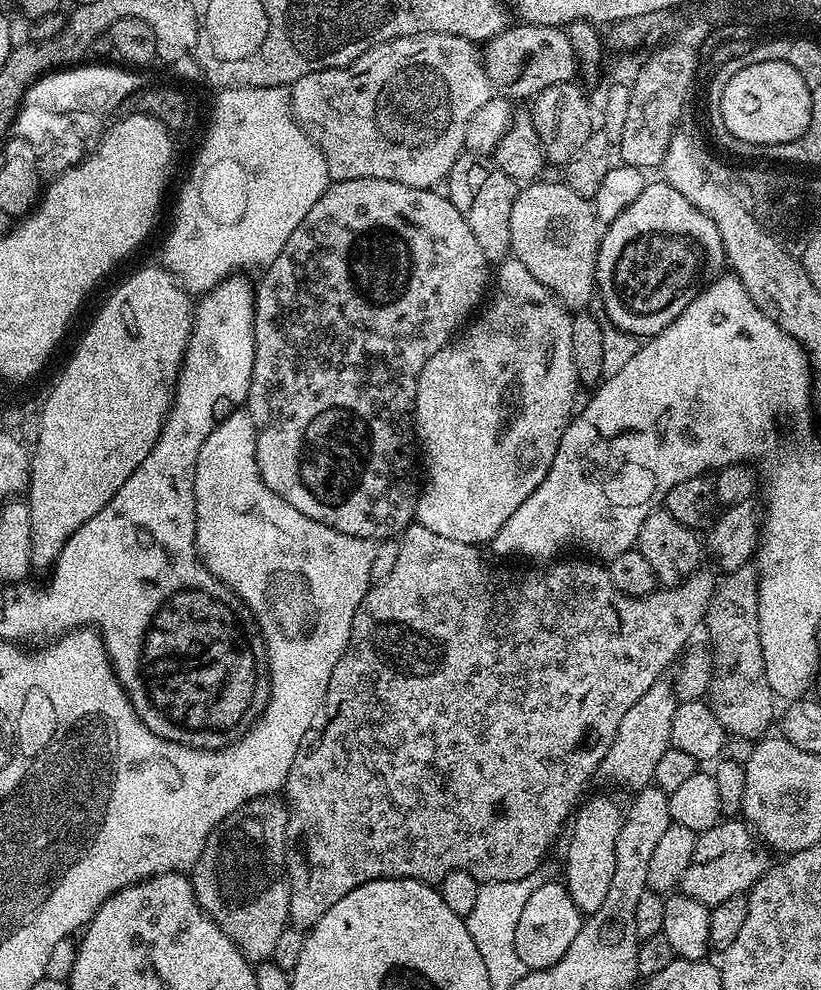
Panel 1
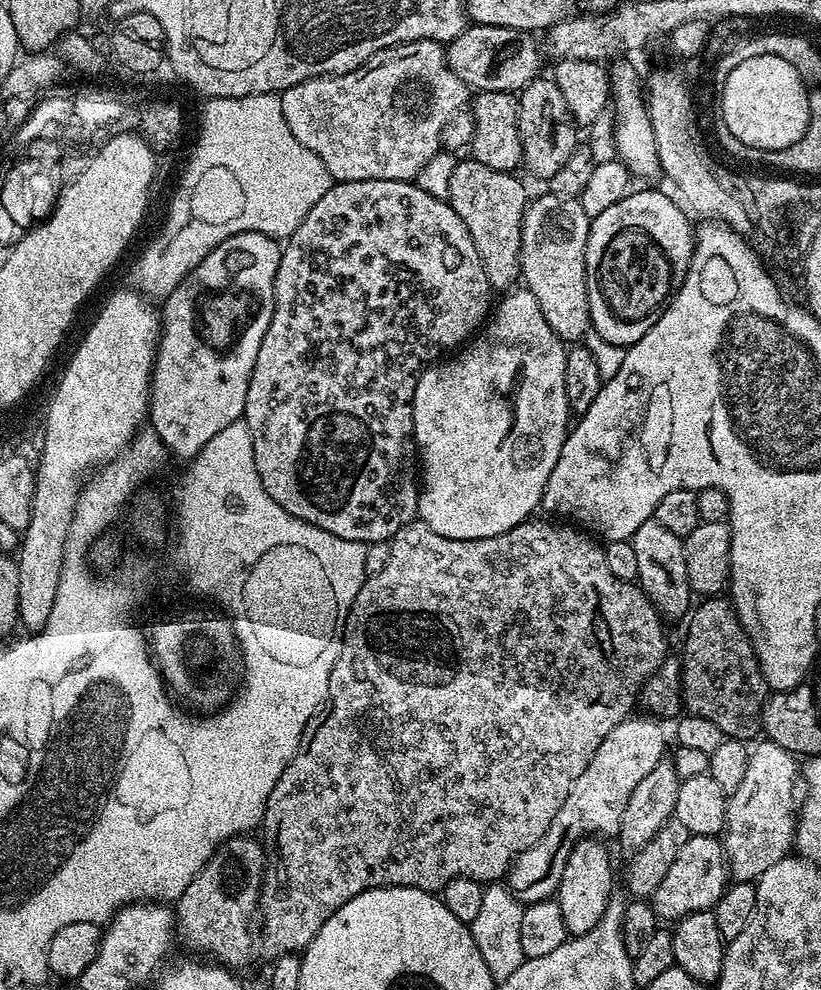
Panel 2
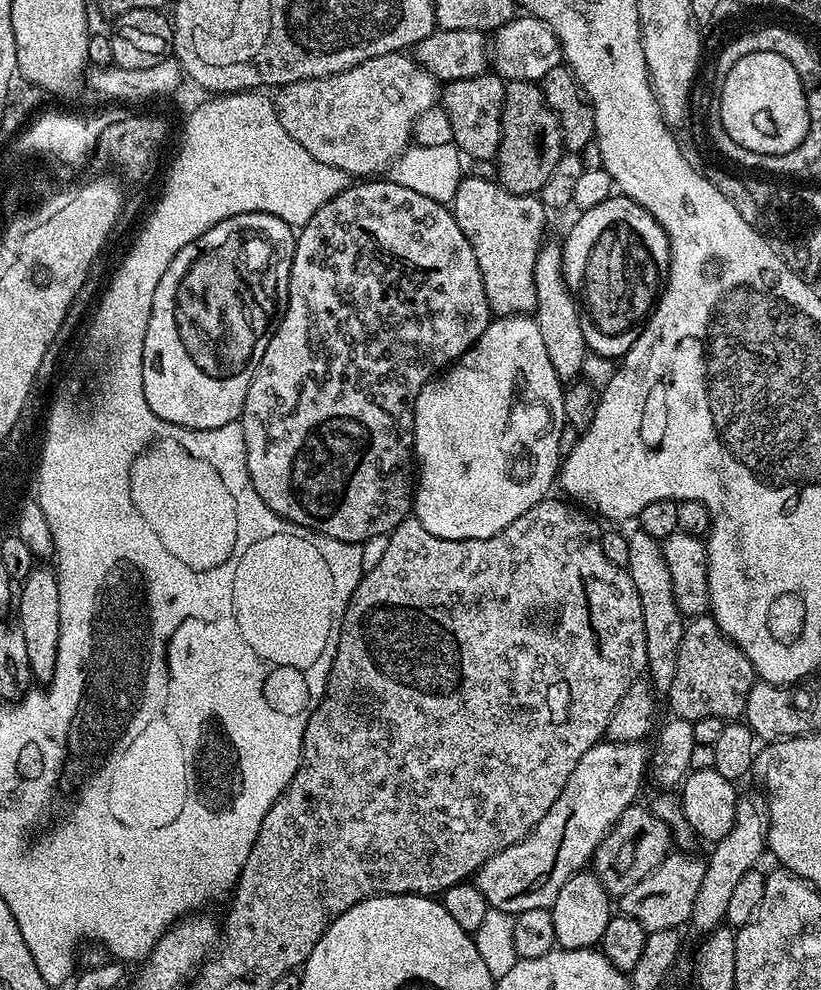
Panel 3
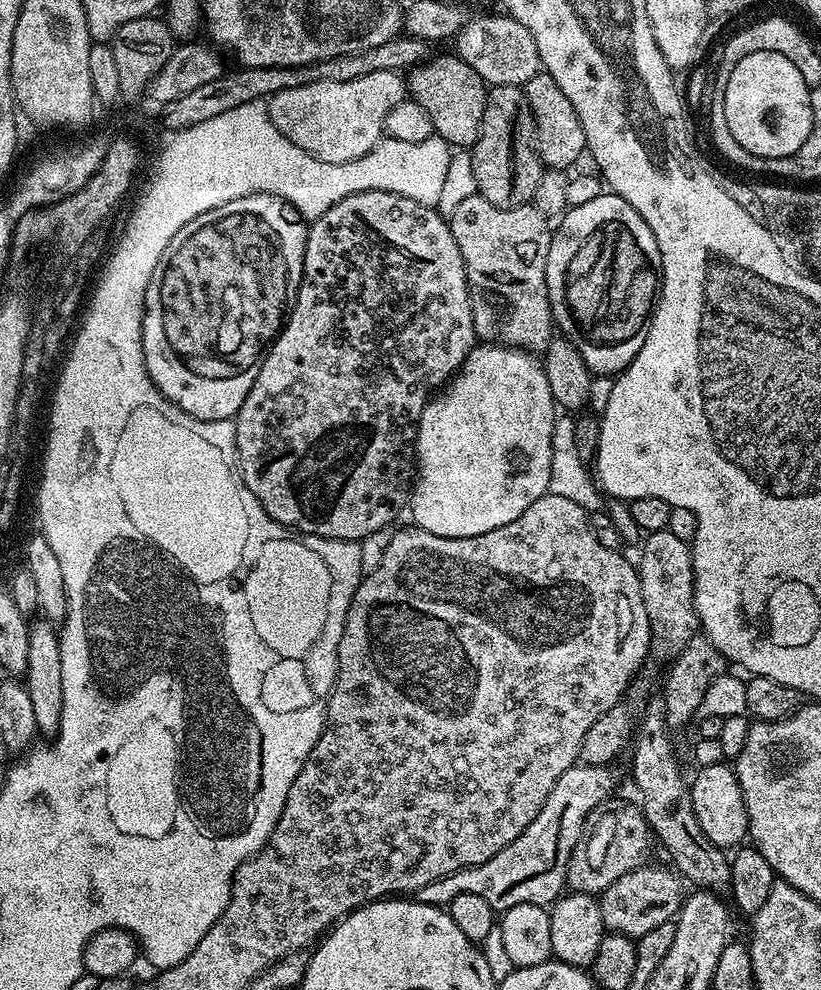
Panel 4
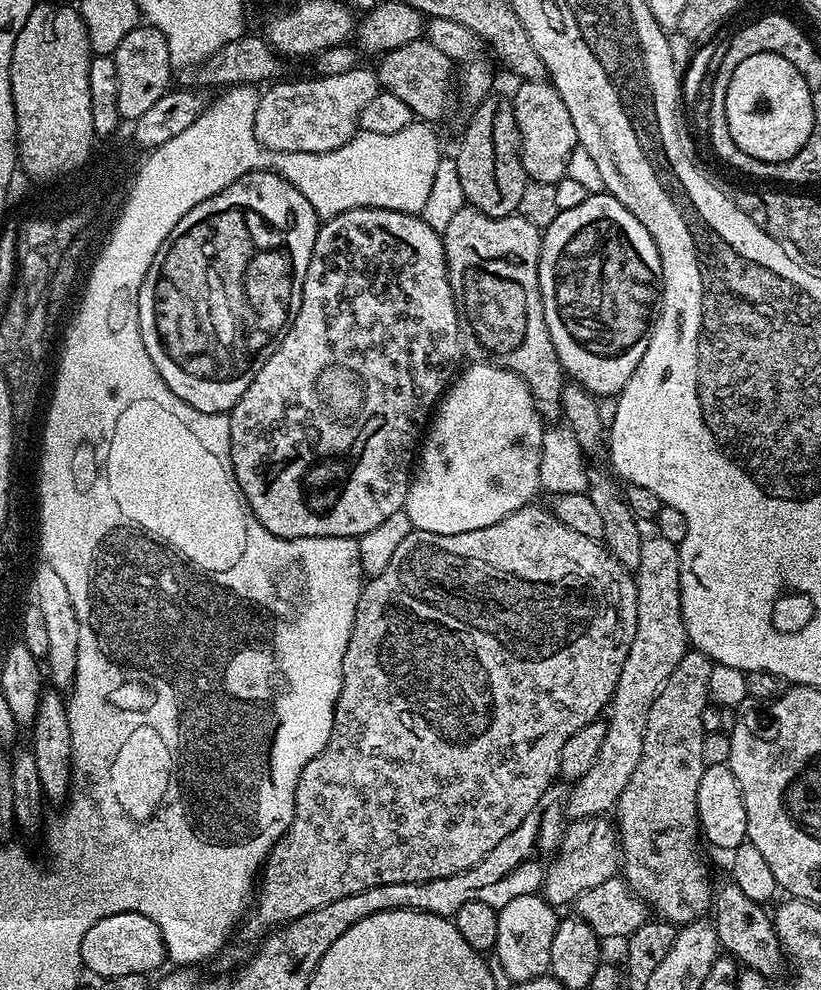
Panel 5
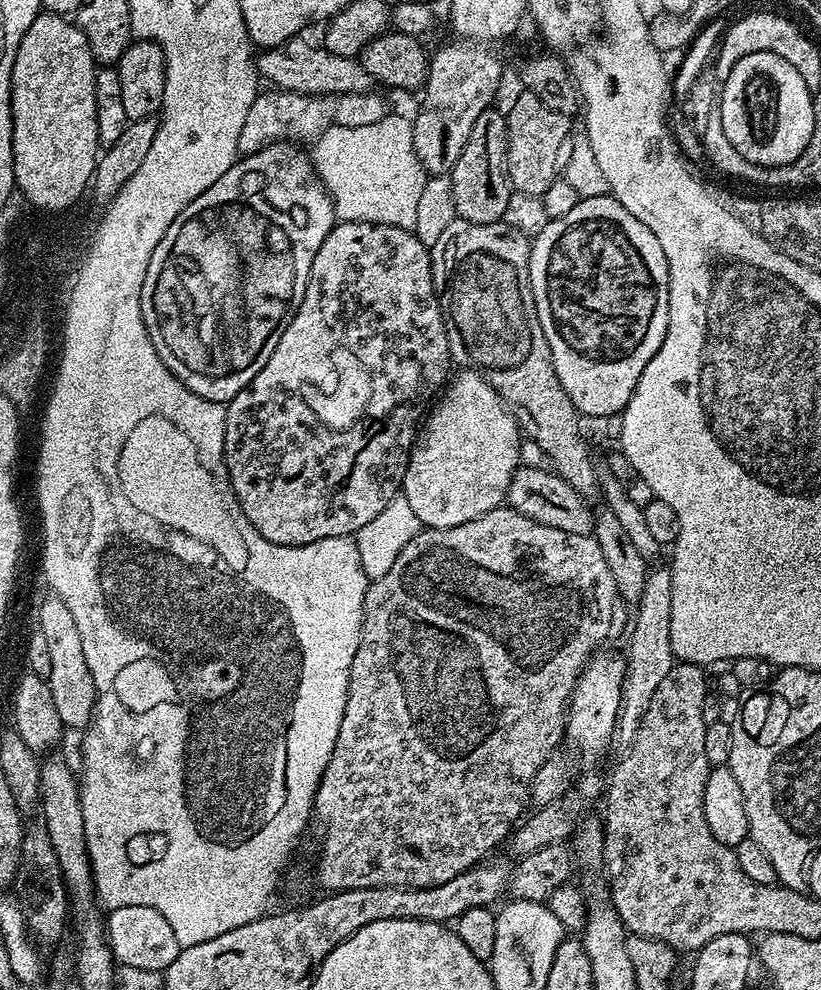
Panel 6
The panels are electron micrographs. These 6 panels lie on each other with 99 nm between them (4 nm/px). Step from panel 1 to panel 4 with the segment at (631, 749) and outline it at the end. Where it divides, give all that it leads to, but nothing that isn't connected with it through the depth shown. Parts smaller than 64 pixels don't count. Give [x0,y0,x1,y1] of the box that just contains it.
[415,762,616,914]

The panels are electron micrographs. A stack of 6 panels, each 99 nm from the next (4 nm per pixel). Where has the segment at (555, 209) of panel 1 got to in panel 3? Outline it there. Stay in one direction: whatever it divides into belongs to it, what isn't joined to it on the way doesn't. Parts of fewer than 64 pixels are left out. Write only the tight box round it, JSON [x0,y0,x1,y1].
[534,243,589,382]

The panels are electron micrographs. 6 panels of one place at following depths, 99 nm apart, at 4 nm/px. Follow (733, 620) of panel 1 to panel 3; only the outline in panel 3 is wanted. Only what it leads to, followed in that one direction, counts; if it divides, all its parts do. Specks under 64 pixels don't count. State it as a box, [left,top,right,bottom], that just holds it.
[666,614,757,720]

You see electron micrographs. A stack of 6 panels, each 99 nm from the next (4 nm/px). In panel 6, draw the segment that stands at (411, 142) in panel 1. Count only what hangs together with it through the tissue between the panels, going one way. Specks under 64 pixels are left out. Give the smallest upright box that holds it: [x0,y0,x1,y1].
[238,90,330,156]

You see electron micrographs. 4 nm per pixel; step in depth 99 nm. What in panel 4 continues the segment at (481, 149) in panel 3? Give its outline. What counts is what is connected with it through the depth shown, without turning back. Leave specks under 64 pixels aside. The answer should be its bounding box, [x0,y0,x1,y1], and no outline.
[406,54,489,149]

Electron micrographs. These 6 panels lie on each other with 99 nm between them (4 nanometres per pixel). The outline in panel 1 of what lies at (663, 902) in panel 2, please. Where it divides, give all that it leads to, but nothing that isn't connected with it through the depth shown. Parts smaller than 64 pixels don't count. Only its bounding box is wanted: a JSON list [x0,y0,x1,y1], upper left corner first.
[679,819,770,906]

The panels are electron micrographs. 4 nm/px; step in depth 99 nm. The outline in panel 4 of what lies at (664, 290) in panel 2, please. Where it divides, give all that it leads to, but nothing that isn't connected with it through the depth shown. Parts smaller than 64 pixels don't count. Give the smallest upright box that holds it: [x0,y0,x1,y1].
[546,194,662,376]

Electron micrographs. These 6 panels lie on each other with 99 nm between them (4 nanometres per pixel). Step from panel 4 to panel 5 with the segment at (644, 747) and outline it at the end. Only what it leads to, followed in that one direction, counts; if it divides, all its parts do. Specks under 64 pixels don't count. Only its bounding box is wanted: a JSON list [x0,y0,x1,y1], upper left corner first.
[714,882,782,974]

